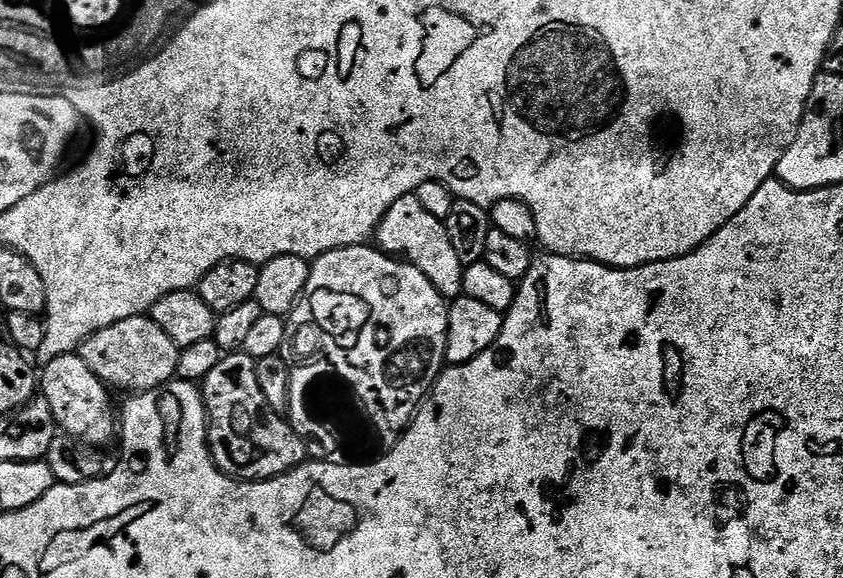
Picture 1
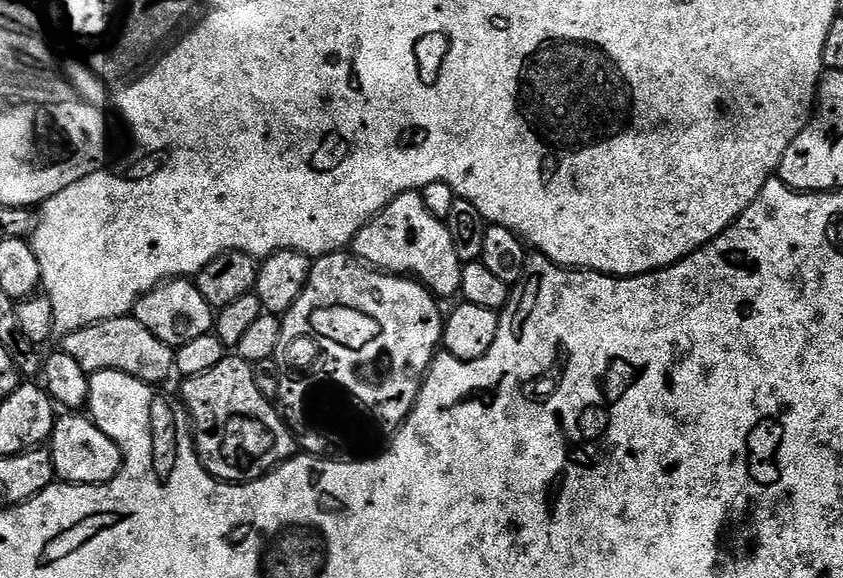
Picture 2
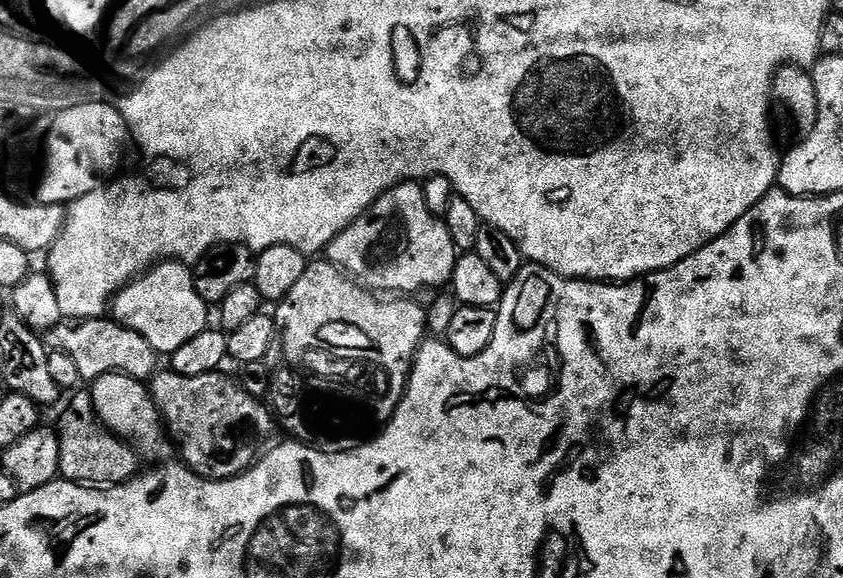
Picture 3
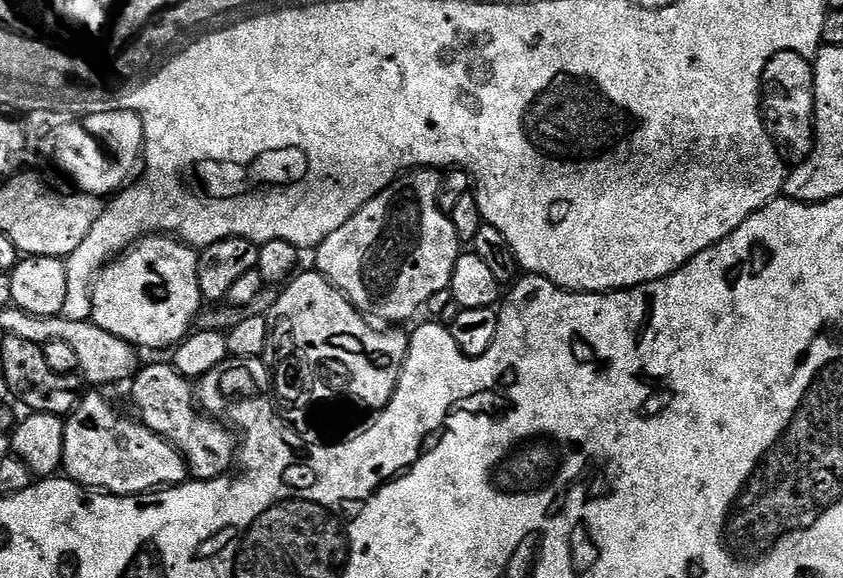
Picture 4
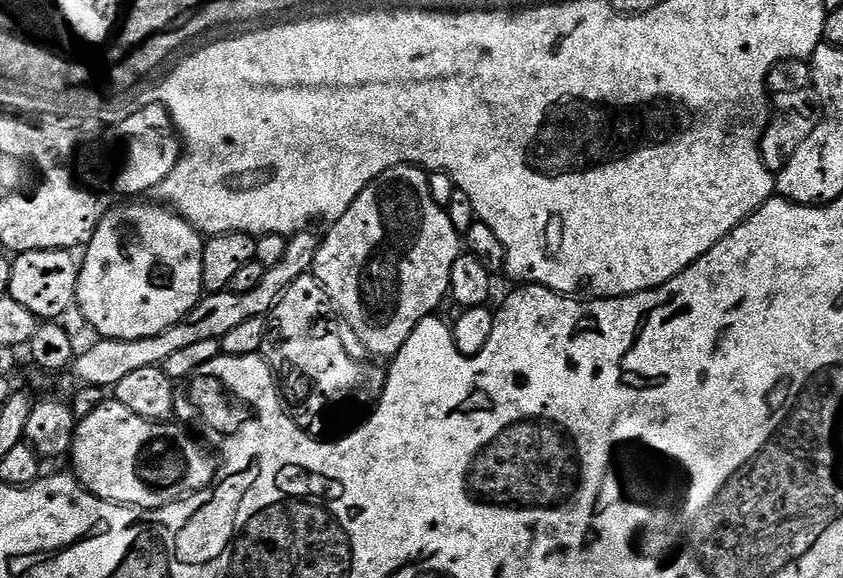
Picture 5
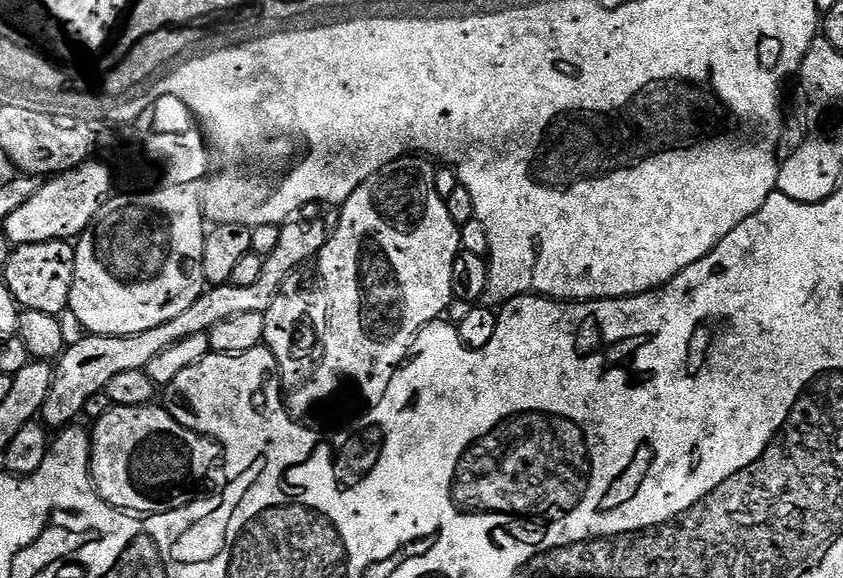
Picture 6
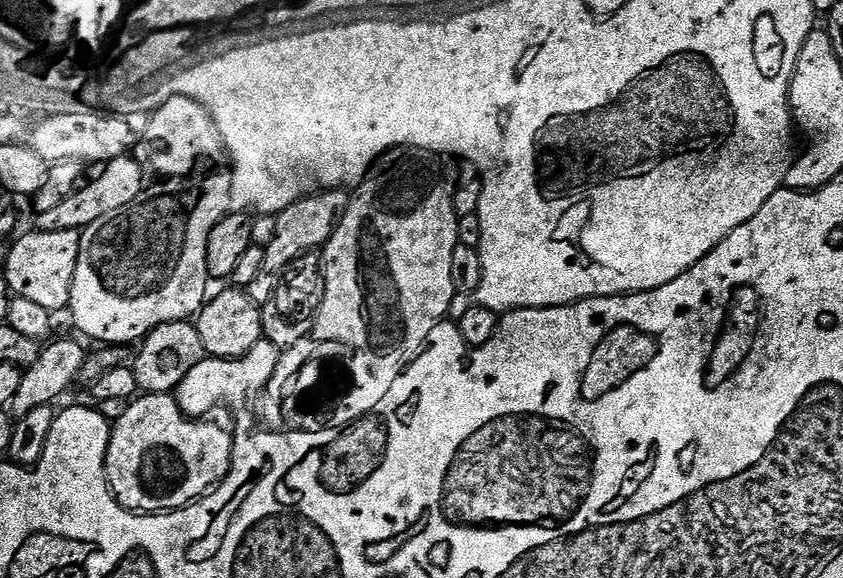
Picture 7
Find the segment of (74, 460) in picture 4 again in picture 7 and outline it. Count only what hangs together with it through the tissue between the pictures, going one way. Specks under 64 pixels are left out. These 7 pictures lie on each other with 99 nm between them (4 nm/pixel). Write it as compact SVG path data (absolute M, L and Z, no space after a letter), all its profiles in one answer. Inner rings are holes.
M144 394L133 399L122 418L111 425L112 437L104 454L104 474L116 501L130 512L175 512L178 508L187 508L225 480L232 469L233 433L220 424L202 423L206 422L197 422L185 415L175 395Z

